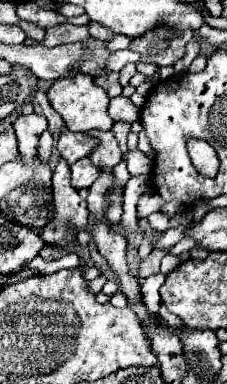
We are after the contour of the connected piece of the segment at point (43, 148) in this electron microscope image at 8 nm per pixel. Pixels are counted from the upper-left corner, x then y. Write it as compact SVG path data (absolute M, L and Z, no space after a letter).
M46 129L40 137L40 143L38 143L38 155L42 161L48 161L50 159L50 151L52 151L52 133Z

